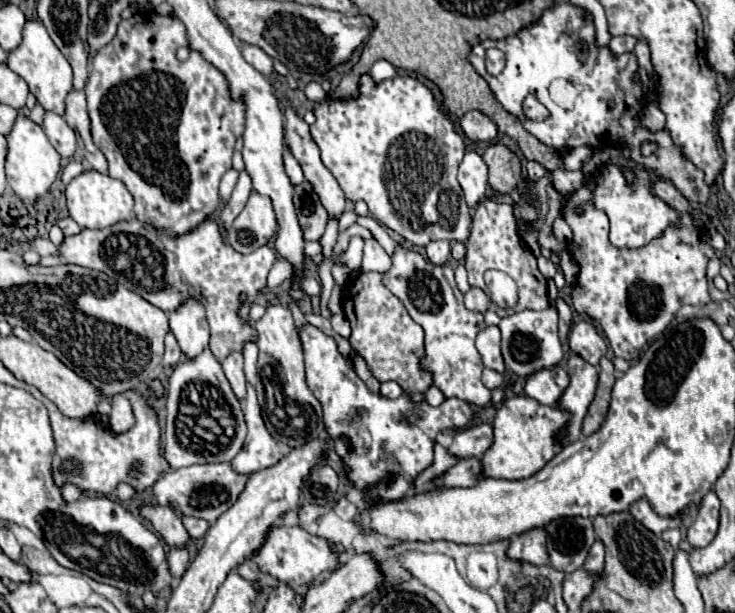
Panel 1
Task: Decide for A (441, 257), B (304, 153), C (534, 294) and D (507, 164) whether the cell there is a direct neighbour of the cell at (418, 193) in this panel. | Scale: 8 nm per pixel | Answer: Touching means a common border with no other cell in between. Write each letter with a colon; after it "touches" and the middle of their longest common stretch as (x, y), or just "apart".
A: touches (437, 239)
B: touches (325, 165)
C: touches (470, 227)
D: apart

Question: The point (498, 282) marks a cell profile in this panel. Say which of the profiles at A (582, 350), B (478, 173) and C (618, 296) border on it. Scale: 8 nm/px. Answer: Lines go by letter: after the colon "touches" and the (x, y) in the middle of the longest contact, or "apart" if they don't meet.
A: apart
B: apart
C: apart

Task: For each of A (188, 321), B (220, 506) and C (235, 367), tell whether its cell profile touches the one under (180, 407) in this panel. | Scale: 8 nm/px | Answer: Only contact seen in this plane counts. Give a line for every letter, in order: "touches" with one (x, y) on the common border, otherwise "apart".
A: touches (196, 355)
B: touches (198, 463)
C: touches (229, 383)

